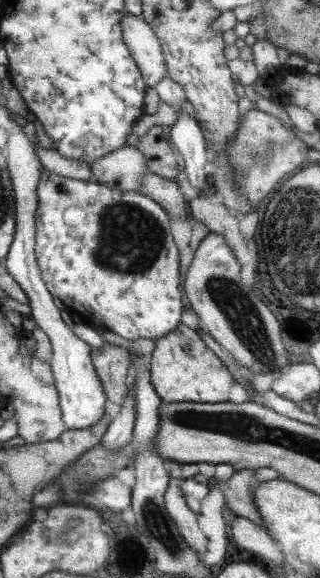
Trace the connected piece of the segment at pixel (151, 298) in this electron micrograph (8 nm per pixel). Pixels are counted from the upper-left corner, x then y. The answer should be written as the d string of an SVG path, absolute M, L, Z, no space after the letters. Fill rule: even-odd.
M41 167L37 185L34 251L42 280L61 305L78 318L93 317L89 324L123 339L154 340L175 330L181 317L181 291L177 249L169 233L169 219L161 205L137 191L109 188L93 180L79 181L55 175Z

